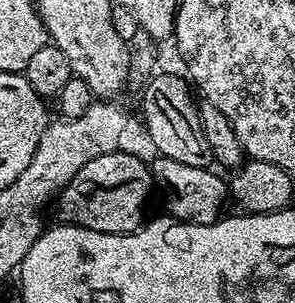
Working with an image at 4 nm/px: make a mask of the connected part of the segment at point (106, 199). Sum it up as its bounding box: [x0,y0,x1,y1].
[56,150,152,235]

